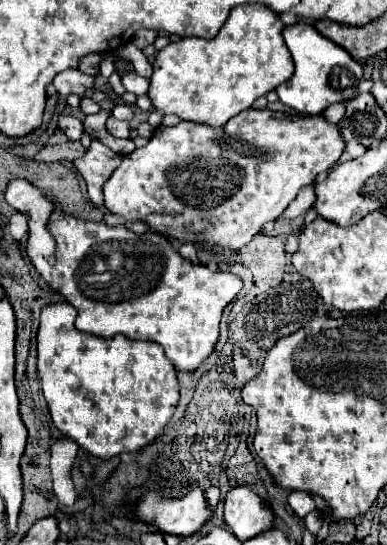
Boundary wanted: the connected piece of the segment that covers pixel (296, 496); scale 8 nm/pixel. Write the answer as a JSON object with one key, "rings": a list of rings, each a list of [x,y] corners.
{"rings":[[[293,491],[289,495],[289,505],[291,507],[297,507],[297,515],[299,517],[305,517],[309,511],[315,509],[315,503],[313,503],[311,495],[309,493],[303,493],[303,491]]]}

